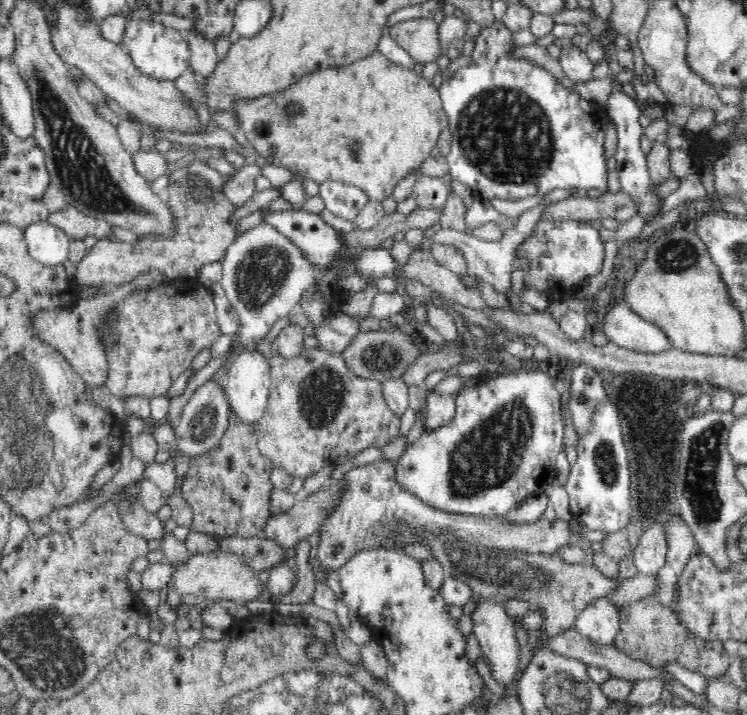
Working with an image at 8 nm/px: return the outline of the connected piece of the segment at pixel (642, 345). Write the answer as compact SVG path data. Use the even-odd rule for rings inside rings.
M625 303L610 306L600 328L609 342L638 352L658 353L672 348L667 335L658 326L643 320Z

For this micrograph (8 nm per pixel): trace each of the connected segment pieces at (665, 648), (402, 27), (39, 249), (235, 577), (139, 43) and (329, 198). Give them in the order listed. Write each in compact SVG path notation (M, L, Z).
M654 594L624 604L620 608L619 618L621 627L613 644L630 658L658 669L661 669L664 662L676 662L708 679L723 678L729 668L724 648L719 647L715 641L704 640L690 632L680 623L672 607L663 605Z
M416 18L400 21L390 26L390 36L415 62L421 65L443 63L438 24L434 19Z
M47 220L30 224L23 231L29 254L43 265L63 264L67 260L72 239Z
M216 548L204 554L192 555L187 561L173 565L172 584L176 584L178 590L186 592L189 599L205 599L217 602L222 599L247 602L258 600L262 594L262 584L258 581L258 573L245 562L240 555L232 550Z
M129 18L123 34L122 46L133 56L138 70L144 71L150 78L165 80L177 79L190 65L190 49L186 35L162 23Z
M328 179L319 183L319 193L332 214L354 221L369 201L367 192L358 186Z

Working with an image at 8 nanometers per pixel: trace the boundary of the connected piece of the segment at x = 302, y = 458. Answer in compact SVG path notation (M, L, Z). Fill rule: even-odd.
M302 348L298 355L284 356L274 350L268 361L271 378L269 400L266 412L254 425L259 451L262 456L270 458L275 468L305 481L318 474L324 466L336 462L338 456L348 453L356 456L370 446L382 448L397 434L400 415L388 407L382 382L354 374L341 353Z

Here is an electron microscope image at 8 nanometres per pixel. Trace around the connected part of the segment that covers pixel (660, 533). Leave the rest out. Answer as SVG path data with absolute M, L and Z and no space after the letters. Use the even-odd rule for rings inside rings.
M662 521L654 526L645 526L639 544L631 552L638 572L657 576L667 559L667 535Z

